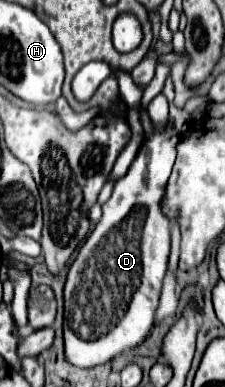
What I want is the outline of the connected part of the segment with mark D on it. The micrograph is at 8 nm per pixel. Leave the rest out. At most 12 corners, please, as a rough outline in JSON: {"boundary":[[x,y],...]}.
{"boundary":[[168,99],[64,289],[66,359],[136,347],[170,255]]}

